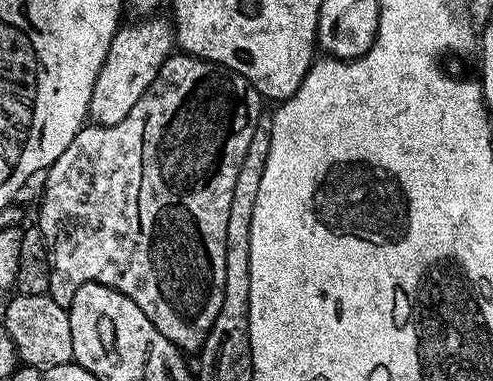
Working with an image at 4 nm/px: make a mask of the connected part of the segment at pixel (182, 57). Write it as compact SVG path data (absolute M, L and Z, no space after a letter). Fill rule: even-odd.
M182 52L172 53L171 57L161 64L159 75L149 84L149 88L133 104L129 116L121 120L121 124L112 126L84 125L83 129L73 136L69 148L57 156L57 160L46 171L47 187L43 190L43 199L39 202L39 219L37 225L43 234L43 239L49 252L49 288L47 294L57 304L70 306L73 296L77 296L77 288L81 284L96 282L105 284L133 300L145 316L174 346L184 352L199 352L206 339L206 334L213 326L217 314L221 310L222 294L225 292L225 250L226 224L229 219L229 208L233 199L233 188L236 187L237 174L241 169L241 162L245 159L245 152L252 143L254 129L257 128L259 114L265 109L261 96L237 72L228 70L226 66L216 66L213 62L204 62L202 58L192 58L190 54Z

